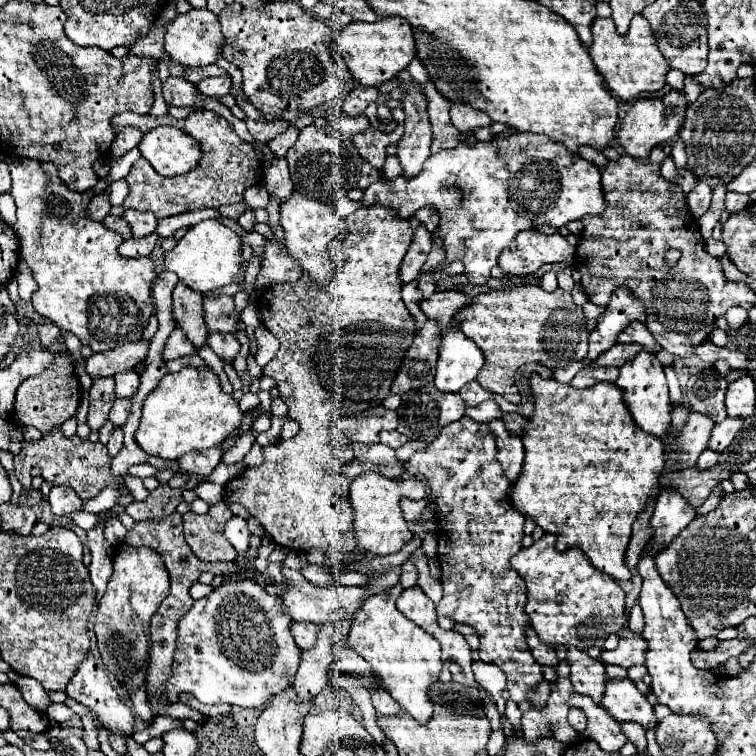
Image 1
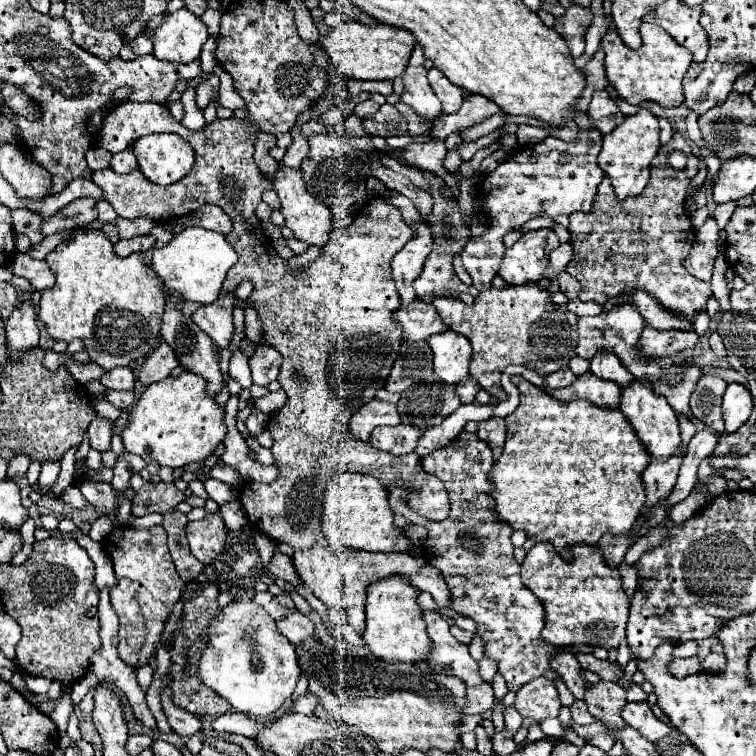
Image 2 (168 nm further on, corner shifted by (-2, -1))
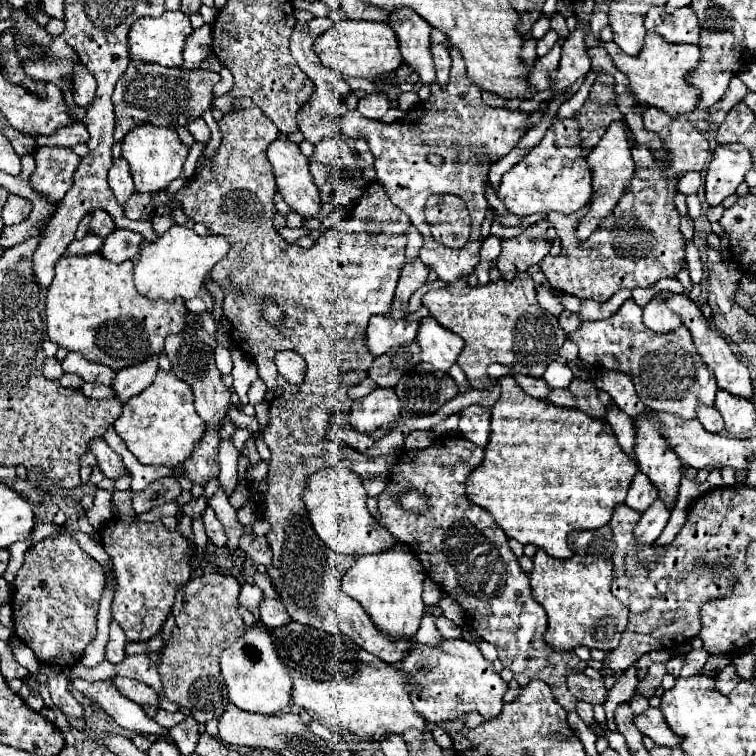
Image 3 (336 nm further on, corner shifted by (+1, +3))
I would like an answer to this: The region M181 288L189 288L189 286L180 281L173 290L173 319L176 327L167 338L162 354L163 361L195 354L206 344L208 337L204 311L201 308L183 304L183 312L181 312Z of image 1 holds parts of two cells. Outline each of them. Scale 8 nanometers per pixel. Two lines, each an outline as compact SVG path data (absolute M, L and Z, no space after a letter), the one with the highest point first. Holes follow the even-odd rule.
M177 282L173 290L173 319L176 327L183 330L196 350L206 344L208 331L204 322L204 311L191 304L183 304L181 312L181 288L189 288L183 282Z
M175 327L169 338L167 338L163 349L163 361L172 361L182 356L190 356L197 352L195 346L189 341L189 337L179 327Z

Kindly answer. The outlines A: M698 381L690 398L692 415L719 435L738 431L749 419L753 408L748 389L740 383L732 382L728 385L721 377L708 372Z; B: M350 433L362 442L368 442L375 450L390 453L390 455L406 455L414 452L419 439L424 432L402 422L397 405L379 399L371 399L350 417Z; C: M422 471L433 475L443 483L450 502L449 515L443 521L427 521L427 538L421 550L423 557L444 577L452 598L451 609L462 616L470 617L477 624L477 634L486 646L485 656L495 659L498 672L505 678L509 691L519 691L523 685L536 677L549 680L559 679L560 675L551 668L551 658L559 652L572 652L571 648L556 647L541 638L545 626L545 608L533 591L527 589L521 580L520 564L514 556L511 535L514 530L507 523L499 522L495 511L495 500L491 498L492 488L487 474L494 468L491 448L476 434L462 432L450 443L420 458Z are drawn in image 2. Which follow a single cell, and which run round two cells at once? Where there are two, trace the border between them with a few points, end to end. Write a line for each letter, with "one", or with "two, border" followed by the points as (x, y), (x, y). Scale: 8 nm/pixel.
A: two, border (727, 384), (721, 397), (721, 418), (724, 433)
B: two, border (402, 422), (394, 426), (376, 426), (370, 432), (368, 441)
C: one

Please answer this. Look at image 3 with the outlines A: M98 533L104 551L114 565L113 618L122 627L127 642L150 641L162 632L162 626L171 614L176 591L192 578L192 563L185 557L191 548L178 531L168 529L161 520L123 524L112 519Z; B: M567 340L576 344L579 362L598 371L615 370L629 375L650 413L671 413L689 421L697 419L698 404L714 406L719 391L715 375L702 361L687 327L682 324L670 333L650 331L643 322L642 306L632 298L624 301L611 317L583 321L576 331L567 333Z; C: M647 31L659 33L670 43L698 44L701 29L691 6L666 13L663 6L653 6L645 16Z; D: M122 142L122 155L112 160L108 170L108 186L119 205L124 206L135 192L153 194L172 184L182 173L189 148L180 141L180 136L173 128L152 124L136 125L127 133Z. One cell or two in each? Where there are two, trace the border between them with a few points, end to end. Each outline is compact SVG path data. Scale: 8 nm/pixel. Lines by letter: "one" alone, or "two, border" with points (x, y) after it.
A: one
B: one
C: one
D: two, border (121, 155), (129, 166), (135, 191)

